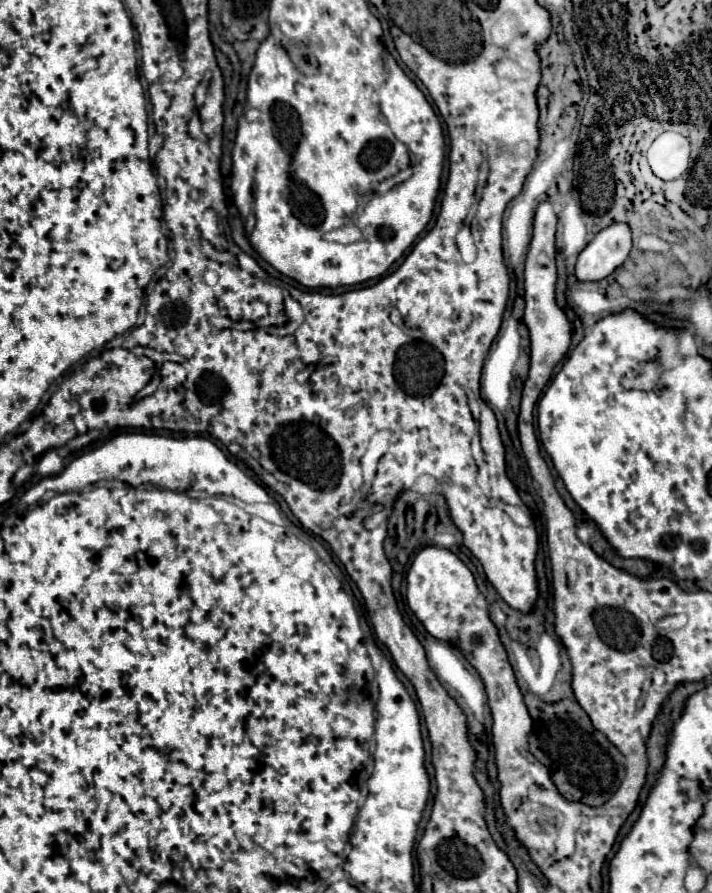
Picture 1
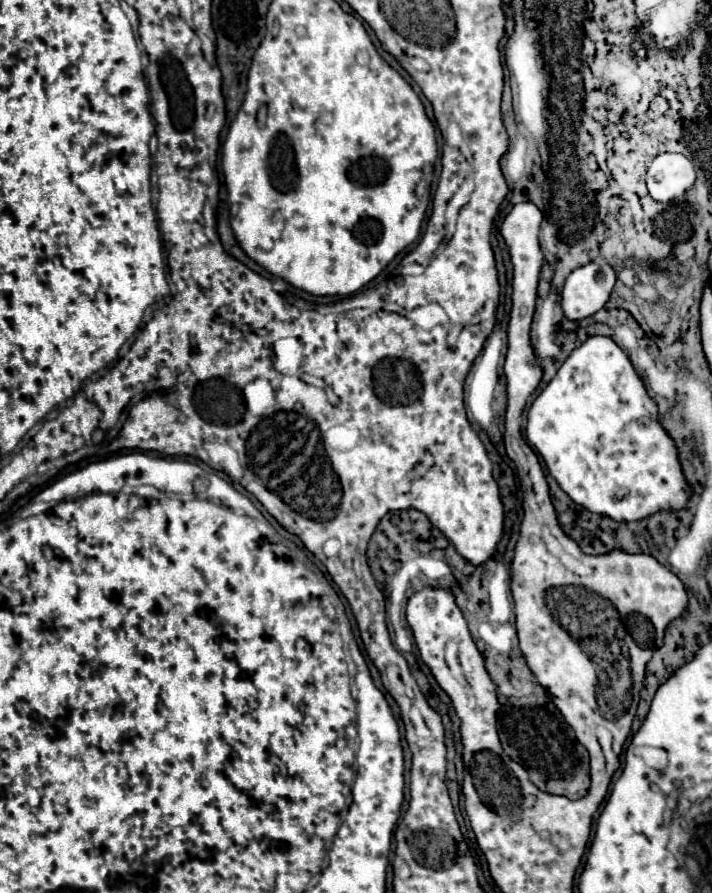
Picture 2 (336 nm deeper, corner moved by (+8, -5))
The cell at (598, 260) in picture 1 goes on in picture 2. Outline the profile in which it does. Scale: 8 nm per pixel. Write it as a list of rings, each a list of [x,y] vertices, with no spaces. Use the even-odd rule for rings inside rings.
[[[587,263],[575,269],[563,287],[561,307],[569,321],[581,321],[605,307],[615,285],[615,271],[607,263]]]

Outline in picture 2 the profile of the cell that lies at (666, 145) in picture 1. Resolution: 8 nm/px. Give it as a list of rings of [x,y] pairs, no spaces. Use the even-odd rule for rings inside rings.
[[[661,153],[653,159],[647,171],[647,189],[649,195],[667,203],[677,197],[683,197],[695,183],[693,163],[679,153]]]

